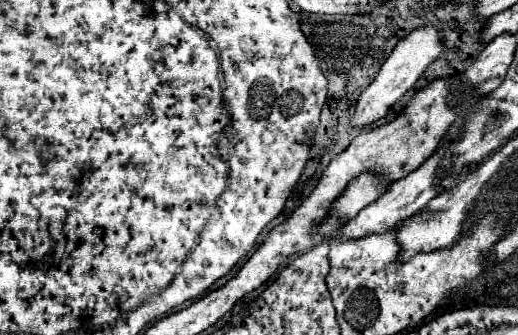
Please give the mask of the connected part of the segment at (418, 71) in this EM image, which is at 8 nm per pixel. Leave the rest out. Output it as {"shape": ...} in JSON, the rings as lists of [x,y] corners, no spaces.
{"shape":[[[423,26],[419,30],[413,30],[407,38],[403,38],[395,50],[391,52],[391,56],[385,60],[385,64],[381,66],[379,74],[375,76],[375,80],[363,90],[363,94],[359,96],[357,104],[355,104],[355,114],[351,120],[353,128],[361,128],[361,126],[369,126],[373,122],[377,122],[379,118],[383,118],[389,108],[405,94],[413,88],[413,84],[421,78],[421,74],[425,72],[425,68],[439,58],[439,54],[443,52],[443,46],[439,42],[439,28],[435,26]]]}

